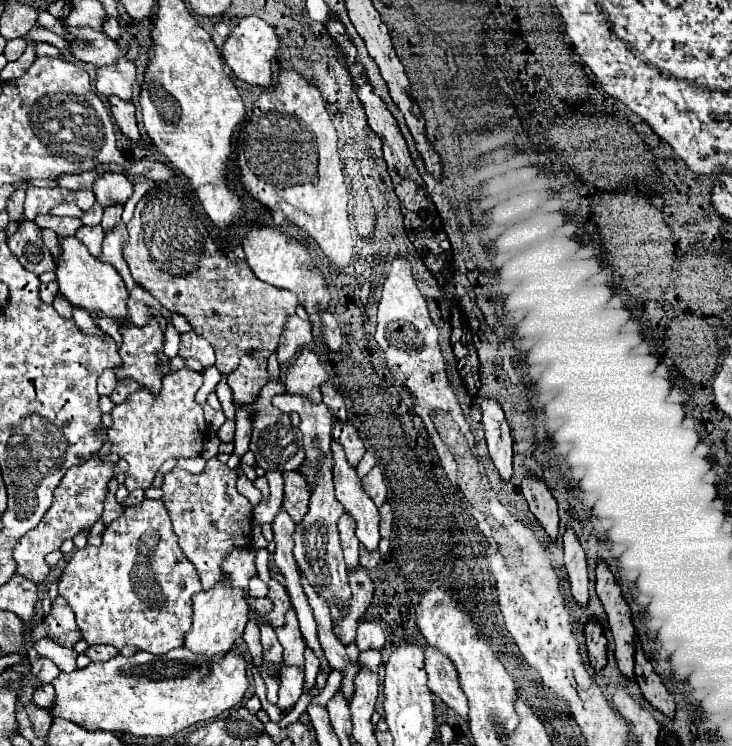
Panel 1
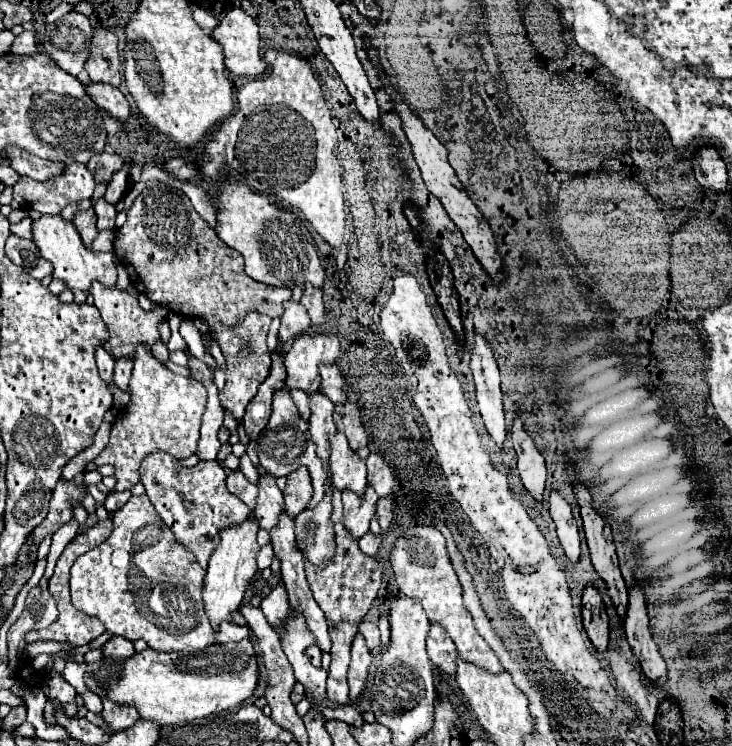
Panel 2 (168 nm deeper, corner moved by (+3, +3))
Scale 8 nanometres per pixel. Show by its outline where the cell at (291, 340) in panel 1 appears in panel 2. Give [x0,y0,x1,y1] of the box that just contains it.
[280,300,310,346]

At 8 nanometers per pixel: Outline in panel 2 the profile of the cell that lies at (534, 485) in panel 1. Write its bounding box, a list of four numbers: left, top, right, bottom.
[512,418,546,502]

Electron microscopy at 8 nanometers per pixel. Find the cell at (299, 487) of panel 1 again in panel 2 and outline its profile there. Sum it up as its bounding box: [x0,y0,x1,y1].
[284,468,312,518]

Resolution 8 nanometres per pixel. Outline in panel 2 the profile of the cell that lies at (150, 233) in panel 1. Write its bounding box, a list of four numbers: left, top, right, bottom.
[114,180,292,336]

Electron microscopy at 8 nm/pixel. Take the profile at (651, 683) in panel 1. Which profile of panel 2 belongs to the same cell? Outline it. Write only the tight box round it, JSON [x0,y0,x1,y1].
[624,590,668,688]

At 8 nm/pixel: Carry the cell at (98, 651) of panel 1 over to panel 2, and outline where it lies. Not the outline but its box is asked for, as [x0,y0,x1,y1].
[102,638,134,660]

